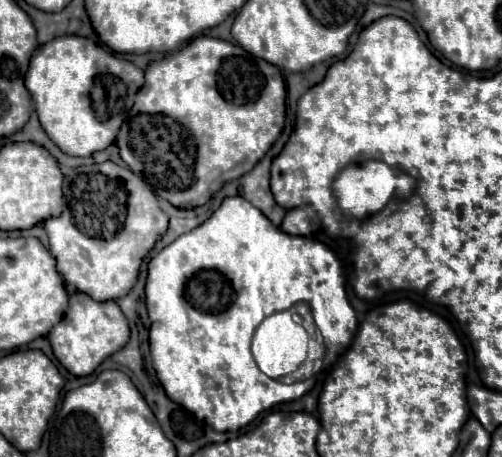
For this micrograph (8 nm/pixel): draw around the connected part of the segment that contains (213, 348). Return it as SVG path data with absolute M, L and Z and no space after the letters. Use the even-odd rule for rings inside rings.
M227 197L203 225L177 237L159 255L155 255L149 261L145 293L147 311L151 319L151 359L165 393L169 395L169 399L191 411L199 421L209 423L217 431L239 431L241 427L249 425L259 413L271 409L277 403L295 401L313 387L305 385L303 381L287 385L271 377L265 377L265 373L257 369L257 363L251 355L251 339L265 317L277 311L291 309L299 301L307 303L327 347L325 367L333 365L335 359L341 353L345 353L345 349L349 349L353 333L357 329L355 311L349 305L345 293L343 265L337 259L337 255L319 241L283 233L243 197ZM199 271L217 271L219 277L225 279L225 283L209 285L203 289L201 295L193 295L197 301L203 301L203 305L195 307L191 303L187 287Z

